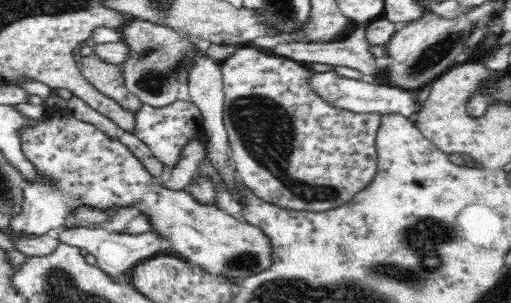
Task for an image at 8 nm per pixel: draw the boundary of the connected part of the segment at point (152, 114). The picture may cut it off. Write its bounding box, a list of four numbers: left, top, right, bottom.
[131,99,205,168]

